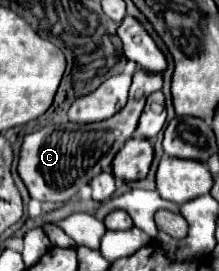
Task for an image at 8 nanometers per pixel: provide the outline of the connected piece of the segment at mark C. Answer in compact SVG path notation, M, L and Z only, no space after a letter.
M139 68L133 76L129 100L119 114L93 124L49 124L23 138L17 172L27 186L31 198L39 202L67 202L93 176L111 166L115 154L133 136L145 98L163 86L163 72L147 72Z

